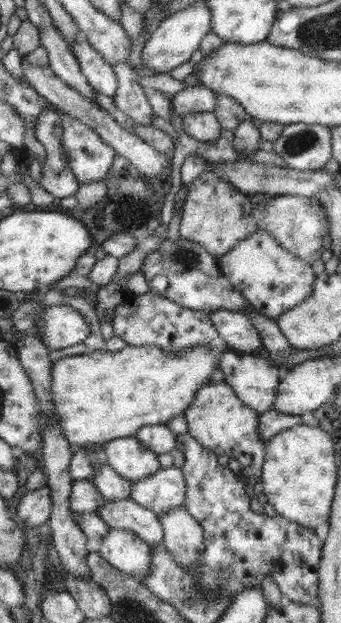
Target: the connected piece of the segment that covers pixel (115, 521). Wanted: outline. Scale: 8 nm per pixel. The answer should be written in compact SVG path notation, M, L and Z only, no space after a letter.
M133 499L106 501L95 513L112 529L132 532L150 545L163 541L163 525L157 513Z

